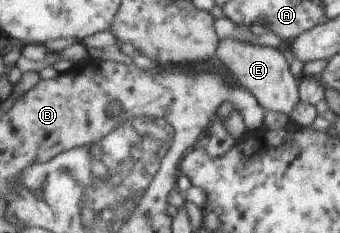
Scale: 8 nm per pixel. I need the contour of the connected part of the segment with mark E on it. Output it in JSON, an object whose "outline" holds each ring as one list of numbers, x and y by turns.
{"outline":[[231,39,221,40,217,47,217,64,224,65,225,70,231,73,233,83,251,92,265,110,289,116,300,101,299,79,290,73,284,56,277,48,255,46]]}

